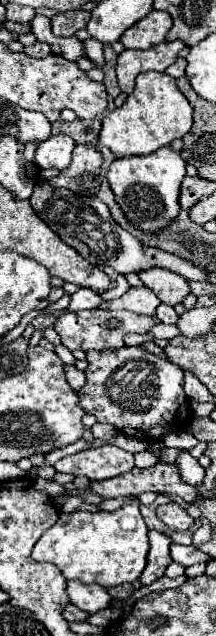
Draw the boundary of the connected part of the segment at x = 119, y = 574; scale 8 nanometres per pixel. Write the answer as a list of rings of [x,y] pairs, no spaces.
[[[130,497],[120,509],[108,513],[108,511],[98,511],[98,513],[90,513],[90,511],[74,511],[70,515],[62,513],[58,523],[54,527],[50,527],[34,545],[32,549],[32,559],[34,561],[48,561],[54,563],[62,575],[66,577],[66,581],[80,581],[80,583],[98,583],[102,587],[114,587],[114,585],[122,585],[122,583],[134,583],[140,573],[146,567],[146,553],[148,553],[148,533],[146,533],[146,523],[140,515],[140,501],[138,497]]]

